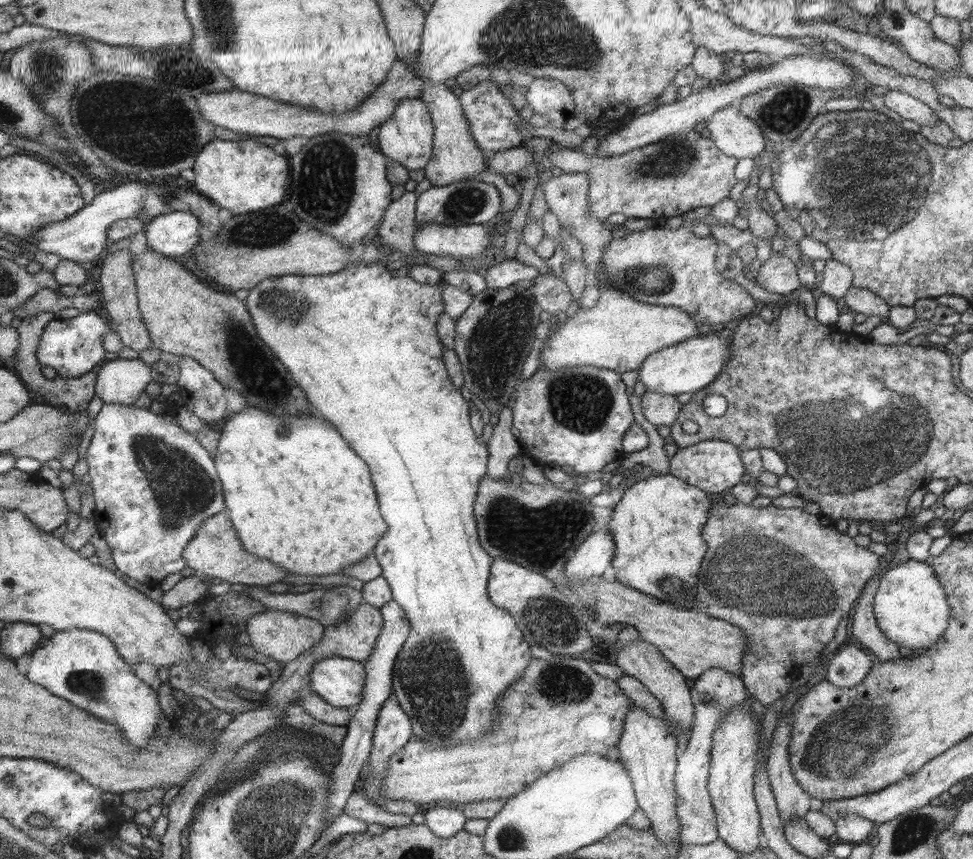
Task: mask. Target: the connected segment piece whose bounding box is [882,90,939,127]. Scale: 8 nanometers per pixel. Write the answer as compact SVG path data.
M887 90L882 97L884 105L905 120L911 120L920 127L938 124L938 115L934 110L910 94Z

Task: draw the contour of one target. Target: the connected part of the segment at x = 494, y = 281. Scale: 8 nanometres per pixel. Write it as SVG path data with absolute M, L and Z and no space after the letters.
M515 258L502 260L486 271L483 277L488 289L504 289L519 280L533 280L538 276L537 270L519 263Z

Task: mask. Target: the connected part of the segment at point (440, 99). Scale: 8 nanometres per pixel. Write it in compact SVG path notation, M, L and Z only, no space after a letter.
M424 84L421 99L430 111L431 122L434 125L433 146L431 146L431 159L423 168L425 179L429 180L431 187L447 186L453 182L471 179L479 173L485 173L485 156L475 140L469 134L468 120L462 110L462 104L451 89L443 84Z

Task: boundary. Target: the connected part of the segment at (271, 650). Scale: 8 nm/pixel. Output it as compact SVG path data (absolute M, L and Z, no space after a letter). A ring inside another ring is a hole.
M272 609L253 615L247 622L245 632L256 653L261 653L279 663L295 661L299 655L315 646L322 638L325 623L321 620L306 618L293 613L275 611Z

